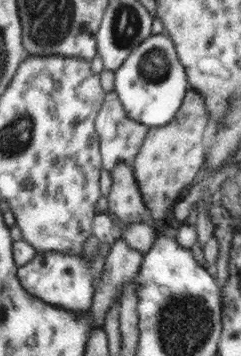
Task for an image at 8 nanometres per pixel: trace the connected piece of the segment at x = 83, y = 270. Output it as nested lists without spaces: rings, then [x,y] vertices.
[[[57,251],[36,252],[31,261],[17,268],[17,278],[21,286],[36,299],[50,303],[52,307],[62,307],[64,311],[81,315],[89,311],[93,301],[93,263],[93,257],[83,259],[80,256],[57,253]]]

